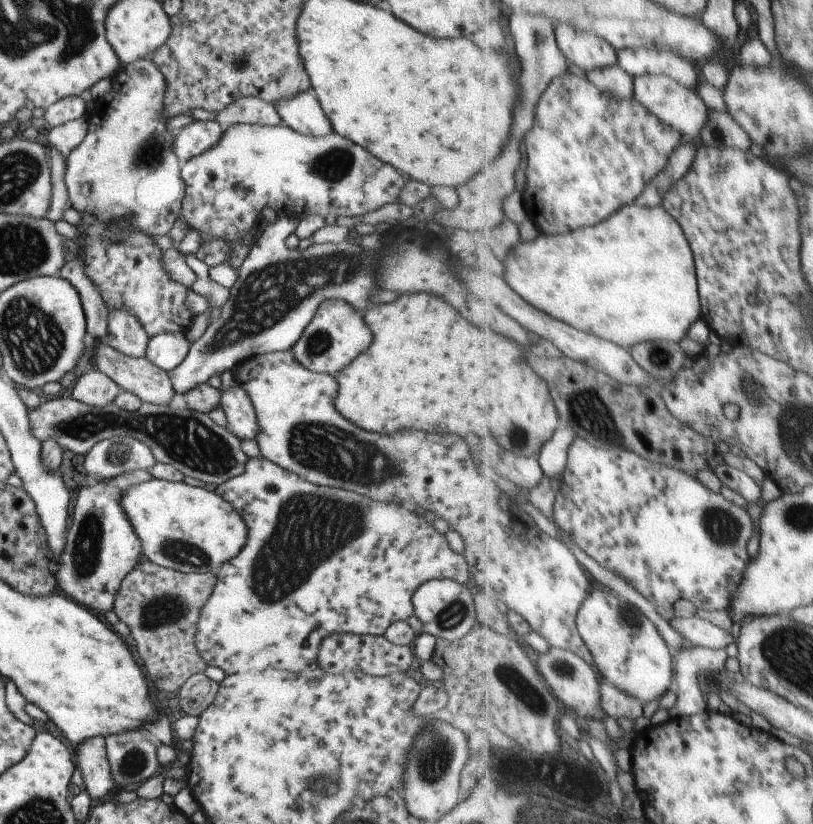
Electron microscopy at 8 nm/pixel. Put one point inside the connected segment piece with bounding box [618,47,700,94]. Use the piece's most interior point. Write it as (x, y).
(641, 61)

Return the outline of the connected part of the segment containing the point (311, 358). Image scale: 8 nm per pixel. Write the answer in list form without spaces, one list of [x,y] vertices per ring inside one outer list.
[[[327,299],[317,306],[309,324],[305,326],[289,352],[303,368],[335,377],[353,359],[365,352],[367,346],[371,344],[371,338],[372,332],[365,324],[362,313],[350,307],[344,300]]]

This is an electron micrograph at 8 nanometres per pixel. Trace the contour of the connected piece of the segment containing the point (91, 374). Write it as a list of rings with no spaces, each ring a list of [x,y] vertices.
[[[85,370],[67,393],[72,399],[92,407],[104,407],[114,399],[120,388],[102,372]]]

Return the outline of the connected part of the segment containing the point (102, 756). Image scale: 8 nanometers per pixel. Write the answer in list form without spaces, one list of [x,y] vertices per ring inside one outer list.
[[[87,737],[74,748],[76,778],[93,803],[115,788],[106,759],[104,737]]]

